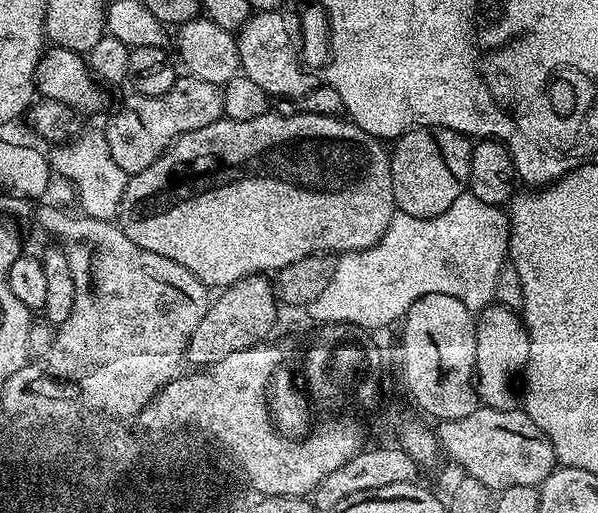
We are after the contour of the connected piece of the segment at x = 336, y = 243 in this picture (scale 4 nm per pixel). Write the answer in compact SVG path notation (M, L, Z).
M271 110L265 112L260 118L248 118L248 122L236 122L223 118L212 122L212 126L204 126L201 130L192 130L184 134L170 145L169 150L163 156L156 158L156 162L152 162L148 170L140 170L140 174L127 179L124 198L120 202L120 210L116 217L118 227L122 228L124 234L136 246L179 263L180 266L190 270L210 290L224 289L230 284L240 282L245 276L277 274L289 263L297 262L308 255L345 254L370 248L380 240L396 211L392 190L390 152L387 145L374 136L369 136L367 132L360 130L346 118L299 111L295 111L293 115L281 116L277 110Z

